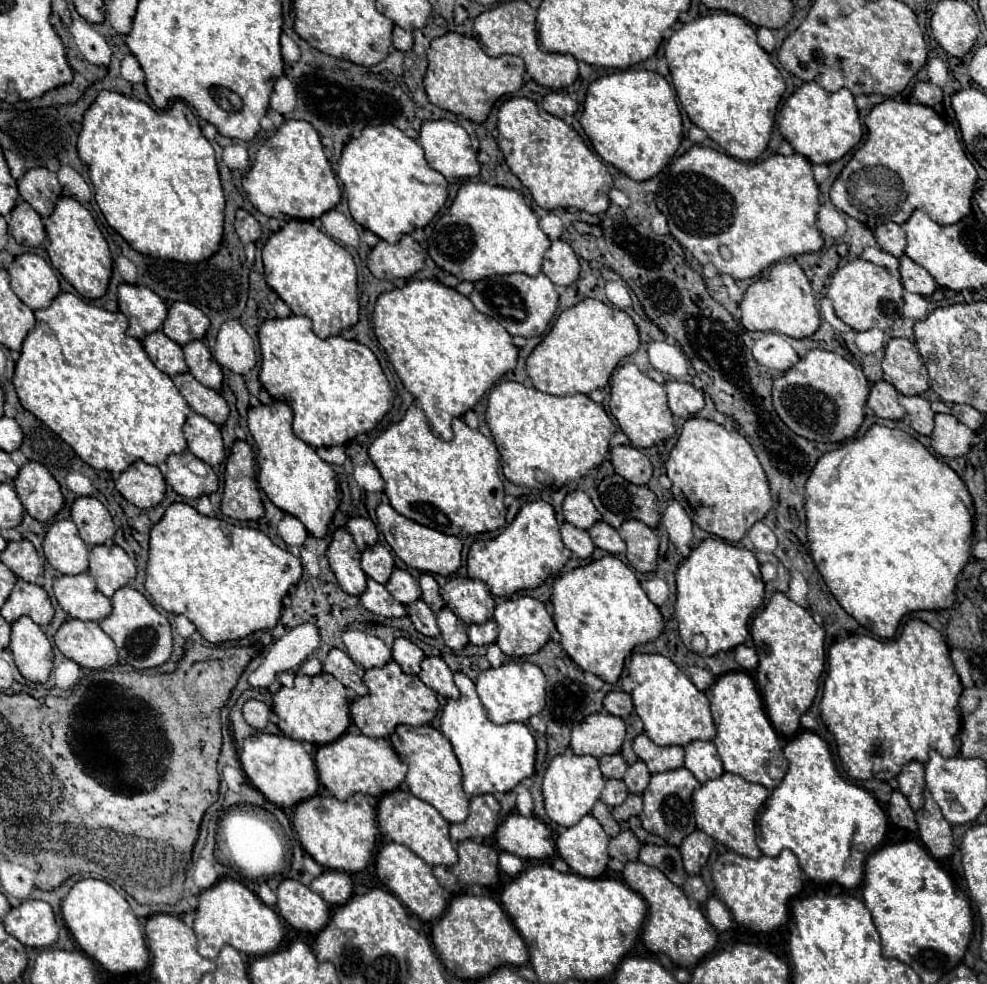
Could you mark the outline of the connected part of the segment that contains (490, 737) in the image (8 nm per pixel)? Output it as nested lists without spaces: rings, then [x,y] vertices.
[[[455,673],[455,685],[461,691],[459,699],[447,699],[447,705],[441,713],[441,731],[451,741],[453,751],[463,769],[463,789],[467,795],[483,795],[483,793],[507,793],[515,789],[523,779],[533,775],[535,767],[535,739],[525,723],[505,723],[495,725],[487,719],[487,711],[475,691],[475,683],[465,673]]]

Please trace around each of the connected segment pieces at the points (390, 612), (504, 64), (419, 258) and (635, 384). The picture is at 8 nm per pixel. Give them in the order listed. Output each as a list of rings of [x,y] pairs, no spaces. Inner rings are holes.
[[[367,579],[367,589],[359,595],[361,605],[369,609],[371,613],[377,613],[381,617],[403,617],[407,615],[405,605],[391,597],[391,593],[385,589],[385,585]]]
[[[447,33],[431,41],[427,51],[429,67],[425,73],[425,93],[429,101],[455,115],[465,115],[475,123],[483,123],[501,95],[515,93],[523,87],[525,63],[515,55],[489,57],[483,53],[473,37],[461,33]]]
[[[409,234],[403,235],[395,245],[389,245],[387,241],[381,239],[367,257],[369,271],[377,279],[385,281],[393,281],[397,277],[409,279],[423,269],[423,263],[425,251]]]
[[[633,363],[619,365],[613,371],[609,385],[611,385],[611,403],[609,403],[611,415],[617,419],[619,427],[629,437],[633,447],[653,447],[655,443],[675,435],[676,429],[671,411],[667,407],[667,395],[663,385],[643,375]]]

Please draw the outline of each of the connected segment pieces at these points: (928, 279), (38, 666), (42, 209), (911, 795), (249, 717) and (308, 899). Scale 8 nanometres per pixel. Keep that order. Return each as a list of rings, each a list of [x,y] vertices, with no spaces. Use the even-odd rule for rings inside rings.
[[[903,255],[901,259],[901,267],[899,267],[899,273],[901,273],[901,283],[907,291],[911,293],[919,293],[919,295],[931,295],[935,291],[935,281],[933,277],[921,267],[917,265],[913,259],[909,259],[907,255]]]
[[[21,617],[11,625],[11,643],[8,649],[19,673],[33,683],[45,683],[53,667],[53,645],[37,623]]]
[[[35,167],[29,169],[17,182],[18,192],[41,217],[49,217],[59,193],[61,185],[57,181],[57,173],[45,169],[45,167]]]
[[[911,761],[897,775],[899,791],[907,797],[913,811],[923,807],[923,789],[925,789],[925,767],[919,761]]]
[[[251,699],[251,701],[247,701],[245,705],[243,705],[243,717],[245,717],[245,721],[251,725],[251,727],[255,727],[255,729],[265,729],[265,725],[267,725],[267,721],[269,721],[269,713],[271,713],[271,709],[263,703],[263,701],[255,701],[255,699]]]
[[[283,877],[278,885],[270,885],[270,880],[263,881],[259,889],[263,883],[267,883],[275,893],[277,901],[273,906],[279,909],[276,911],[291,927],[307,933],[319,933],[329,921],[329,911],[331,911],[329,905],[307,885],[295,879]]]

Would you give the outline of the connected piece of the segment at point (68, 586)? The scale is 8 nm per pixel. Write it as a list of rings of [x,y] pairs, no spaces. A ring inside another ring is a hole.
[[[81,573],[81,575],[73,575],[73,577],[61,575],[61,577],[55,579],[53,589],[55,589],[55,597],[57,597],[61,609],[63,609],[65,613],[69,613],[71,617],[75,617],[75,619],[101,623],[101,621],[111,613],[111,603],[109,603],[109,599],[95,587],[95,579],[93,579],[89,573]]]

